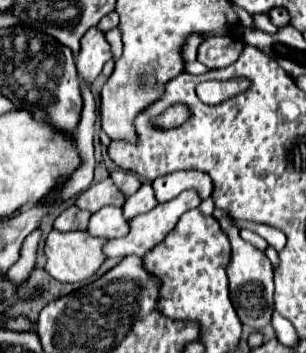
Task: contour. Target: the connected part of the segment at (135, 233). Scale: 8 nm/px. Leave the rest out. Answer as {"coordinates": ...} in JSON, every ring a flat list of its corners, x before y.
{"coordinates":[[185,189,175,199,167,201,167,203,159,203,149,213,137,215,135,219,129,221,129,225,131,225,129,235,125,235,121,239,111,239,105,245,105,255,119,257,119,259,123,259,127,255,143,257,145,251,153,249,155,243,161,243,161,239,169,231,173,231,173,227,177,225,179,217,185,211,199,207,199,203,201,203,199,193,193,189]]}

